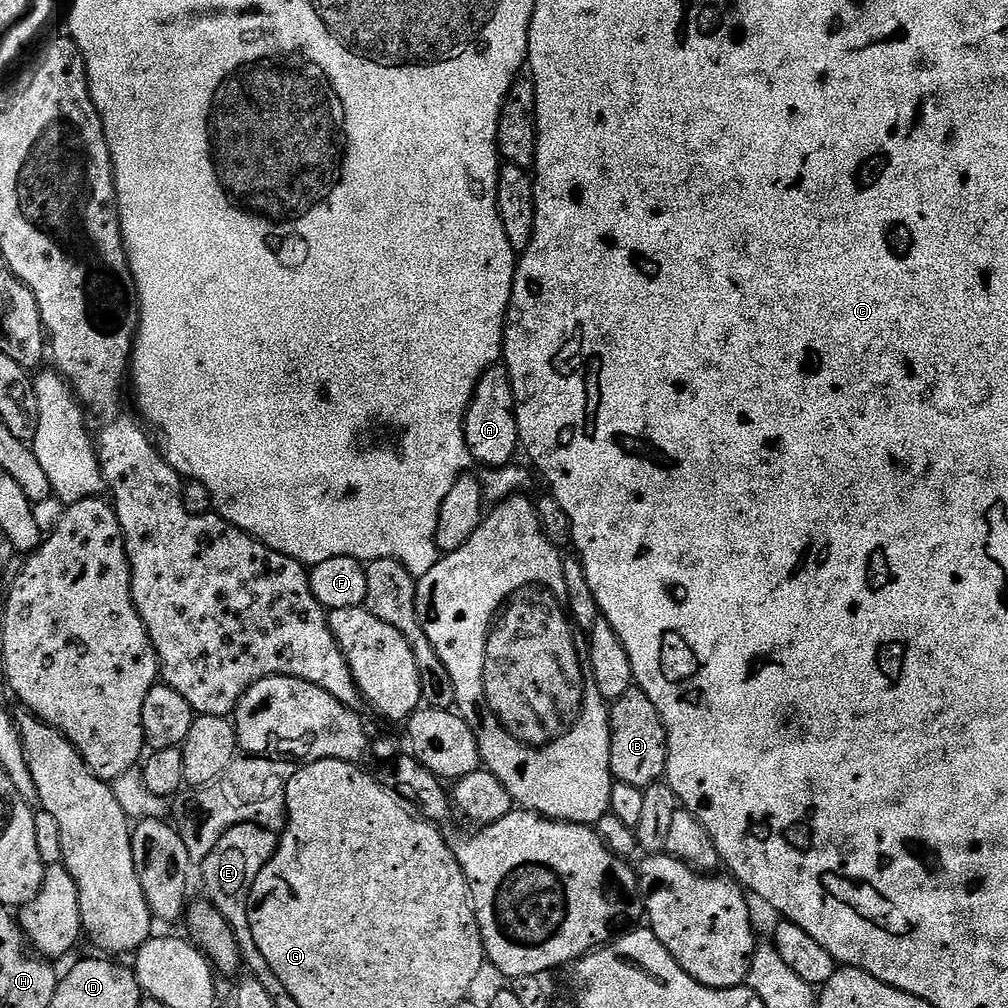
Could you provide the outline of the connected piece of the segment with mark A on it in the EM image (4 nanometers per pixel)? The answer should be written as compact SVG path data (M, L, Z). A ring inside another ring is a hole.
M503 363L496 364L486 370L486 374L482 374L472 395L468 413L464 415L464 437L473 461L477 465L485 464L485 469L495 470L515 461L512 459L516 456L516 448L518 452L521 447L520 431L516 425L516 399L512 379Z

